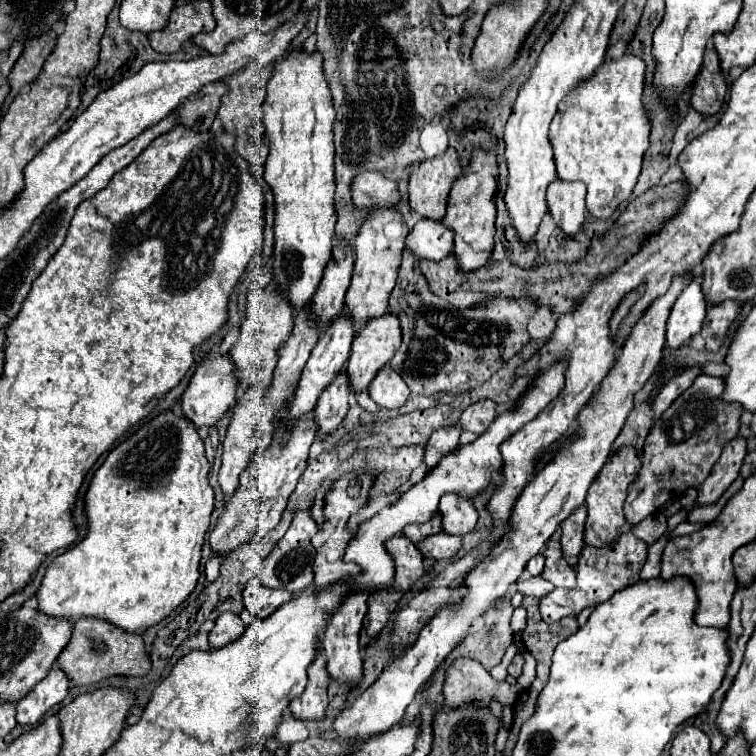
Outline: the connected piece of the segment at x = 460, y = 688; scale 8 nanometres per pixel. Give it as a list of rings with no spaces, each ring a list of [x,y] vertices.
[[[456,660],[446,672],[444,698],[446,706],[450,708],[458,708],[464,704],[490,708],[492,700],[498,700],[502,706],[514,704],[520,690],[520,684],[510,686],[506,682],[494,680],[480,662]]]

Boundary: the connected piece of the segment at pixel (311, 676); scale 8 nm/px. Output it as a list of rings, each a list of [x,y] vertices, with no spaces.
[[[318,656],[310,670],[308,670],[308,684],[298,702],[290,704],[290,712],[298,720],[324,720],[326,716],[326,706],[328,706],[328,690],[330,676],[326,674],[326,664],[324,658]]]

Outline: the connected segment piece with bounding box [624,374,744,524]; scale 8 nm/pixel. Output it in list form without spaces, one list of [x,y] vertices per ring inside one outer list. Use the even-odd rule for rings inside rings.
[[[698,374],[692,386],[682,392],[676,402],[672,402],[672,406],[654,422],[646,438],[642,470],[630,486],[630,494],[624,504],[624,514],[630,524],[638,524],[646,516],[664,508],[664,504],[680,498],[688,488],[698,488],[718,462],[724,444],[738,436],[740,416],[744,410],[738,402],[722,400],[724,388],[724,378]]]

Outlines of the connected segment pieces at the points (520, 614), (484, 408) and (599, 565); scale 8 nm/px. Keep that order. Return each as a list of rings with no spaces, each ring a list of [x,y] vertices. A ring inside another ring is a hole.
[[[516,608],[512,614],[512,632],[514,632],[514,646],[518,648],[518,652],[522,652],[522,630],[526,628],[526,610],[524,608]]]
[[[480,400],[472,406],[468,406],[460,416],[460,426],[468,432],[482,434],[490,422],[496,418],[496,402],[492,400]]]
[[[630,524],[626,528],[622,528],[620,538],[610,546],[604,546],[604,548],[586,546],[582,550],[578,566],[576,566],[576,574],[578,574],[576,586],[574,588],[554,588],[550,594],[546,594],[540,600],[540,614],[542,614],[544,622],[554,624],[554,622],[562,620],[564,616],[580,614],[584,608],[592,608],[592,606],[606,602],[616,590],[622,590],[634,582],[638,582],[646,556],[648,556],[648,544],[632,534]]]

